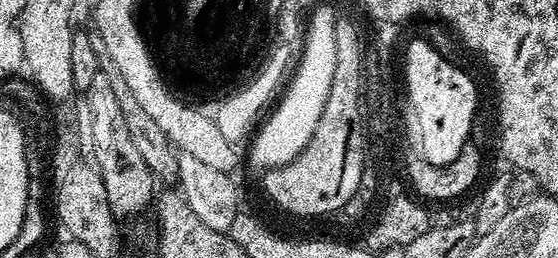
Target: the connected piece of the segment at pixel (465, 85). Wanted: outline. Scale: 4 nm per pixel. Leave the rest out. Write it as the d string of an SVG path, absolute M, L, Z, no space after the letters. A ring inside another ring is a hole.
M411 42L410 100L414 121L425 154L439 166L457 160L461 148L468 145L479 94L475 82L459 66L438 54L427 42Z

